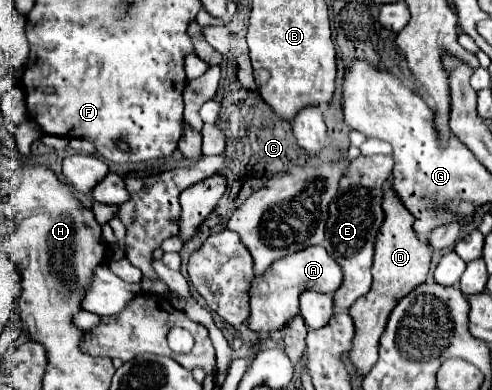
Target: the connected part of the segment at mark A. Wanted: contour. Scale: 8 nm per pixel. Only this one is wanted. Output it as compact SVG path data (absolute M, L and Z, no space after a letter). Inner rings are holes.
M306 247L298 253L292 253L288 257L282 257L266 269L264 275L256 275L252 281L252 287L248 291L250 295L250 315L246 319L246 327L254 333L270 333L270 331L282 331L300 311L298 309L298 297L304 291L321 291L334 293L342 285L342 269L340 265L326 253L324 247Z

